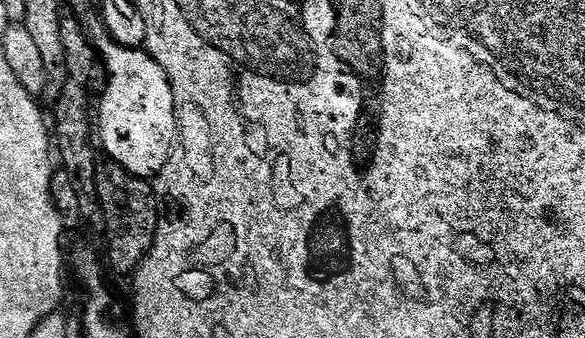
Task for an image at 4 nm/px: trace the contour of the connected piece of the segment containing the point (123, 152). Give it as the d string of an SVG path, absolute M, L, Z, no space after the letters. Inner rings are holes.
M99 16L86 21L88 40L92 42L97 54L102 58L102 65L108 68L108 86L104 89L104 98L100 101L100 121L98 117L98 141L109 158L117 161L126 171L135 177L145 179L155 178L157 173L166 167L168 156L172 153L176 143L176 108L174 95L168 76L158 67L150 54L143 48L127 49L120 45L108 33L103 20Z

